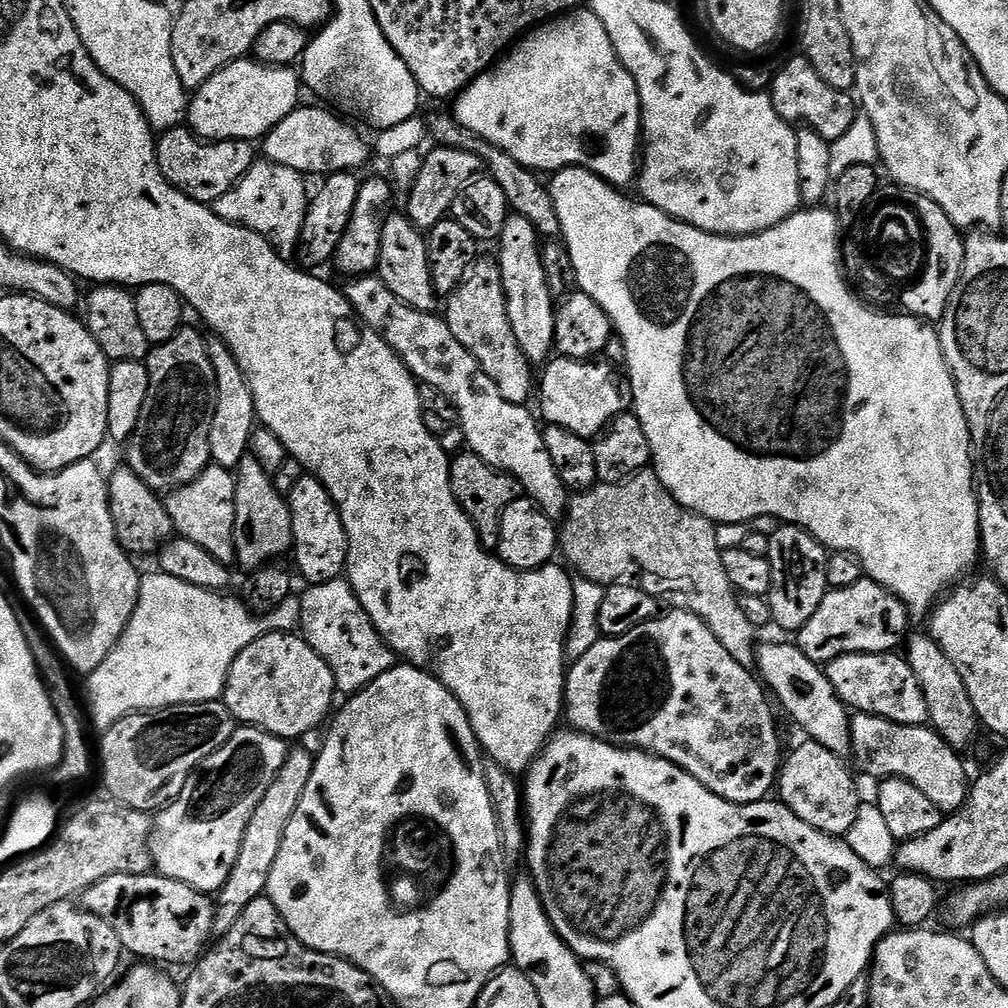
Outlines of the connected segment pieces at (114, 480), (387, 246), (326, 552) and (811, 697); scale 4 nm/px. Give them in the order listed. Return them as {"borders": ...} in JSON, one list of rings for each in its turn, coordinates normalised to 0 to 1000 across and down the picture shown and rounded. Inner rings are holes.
{"borders":[[[[120,462],[112,472],[108,471],[106,477],[109,510],[113,514],[115,533],[123,547],[135,554],[147,552],[150,548],[151,551],[158,549],[173,532],[166,499],[126,462]]],[[[404,213],[380,215],[379,240],[377,241],[377,279],[403,304],[416,310],[432,311],[435,291],[429,282],[429,273],[425,263],[425,239],[418,227],[405,219]]],[[[304,470],[296,474],[292,486],[288,486],[284,495],[290,515],[293,566],[298,566],[306,574],[307,580],[338,574],[345,563],[345,531],[339,522],[337,507],[333,505],[333,499],[327,494],[323,482],[319,482],[313,472]]],[[[755,638],[750,644],[748,663],[769,697],[774,697],[782,705],[783,712],[799,726],[797,729],[801,733],[819,740],[819,744],[834,752],[844,747],[842,703],[829,691],[827,681],[823,681],[821,676],[820,666],[814,660],[800,653],[800,649],[796,649],[789,638]]]]}

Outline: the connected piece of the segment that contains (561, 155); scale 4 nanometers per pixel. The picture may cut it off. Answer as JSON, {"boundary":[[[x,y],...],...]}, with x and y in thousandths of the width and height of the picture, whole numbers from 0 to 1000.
{"boundary":[[[571,10],[566,14],[551,17],[527,29],[519,38],[513,39],[507,45],[506,51],[497,55],[496,59],[484,70],[467,79],[460,86],[460,90],[451,96],[450,103],[452,103],[450,116],[453,122],[462,129],[468,130],[472,135],[476,135],[482,141],[497,147],[520,167],[531,169],[536,173],[539,173],[538,171],[551,173],[557,167],[580,167],[588,171],[590,175],[596,175],[608,187],[616,188],[622,188],[622,183],[626,179],[628,182],[632,178],[633,160],[637,155],[637,120],[635,118],[633,85],[627,74],[621,69],[621,65],[617,65],[617,62],[605,42],[605,34],[601,34],[601,26],[597,26],[597,22],[586,10]]]}

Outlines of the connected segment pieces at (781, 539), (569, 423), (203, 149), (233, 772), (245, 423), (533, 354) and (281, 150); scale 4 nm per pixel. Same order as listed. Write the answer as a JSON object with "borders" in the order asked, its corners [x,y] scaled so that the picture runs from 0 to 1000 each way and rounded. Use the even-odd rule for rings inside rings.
{"borders":[[[[775,519],[774,524],[768,526],[768,530],[763,532],[762,537],[764,546],[761,553],[766,566],[766,580],[760,594],[766,603],[766,619],[769,622],[779,623],[783,629],[789,629],[796,621],[800,621],[800,617],[804,617],[808,605],[812,605],[815,593],[823,585],[819,577],[819,558],[823,548],[816,540],[811,538],[799,524],[793,524],[791,520]]],[[[552,355],[539,366],[540,374],[534,377],[535,412],[540,412],[547,424],[561,425],[574,433],[590,435],[606,421],[609,414],[624,408],[627,382],[605,362],[591,360],[595,359]]],[[[180,125],[158,132],[155,141],[157,169],[181,192],[197,202],[210,204],[224,193],[256,159],[256,151],[248,139],[199,139],[189,127]]],[[[235,721],[219,742],[212,744],[208,752],[190,765],[185,780],[181,780],[181,788],[154,807],[147,836],[152,862],[160,869],[181,875],[197,885],[217,885],[224,871],[228,871],[232,855],[236,855],[236,843],[240,839],[240,827],[244,827],[248,808],[252,808],[252,800],[260,796],[260,788],[268,784],[268,776],[272,776],[276,764],[280,764],[287,745],[287,739],[277,730],[270,730],[259,722]]],[[[217,335],[205,338],[208,363],[212,363],[214,376],[214,402],[212,415],[208,419],[208,456],[209,459],[227,466],[238,463],[240,454],[247,451],[250,431],[255,424],[252,391],[248,391],[248,383],[242,374],[240,363],[236,363],[236,355],[224,343],[224,339]]],[[[508,212],[498,228],[494,245],[496,278],[500,282],[500,295],[504,297],[506,327],[510,327],[510,335],[514,335],[514,343],[518,351],[522,351],[524,360],[529,363],[539,362],[550,349],[553,303],[542,284],[542,272],[538,272],[537,235],[522,216]]],[[[295,105],[284,117],[280,117],[280,121],[276,121],[276,125],[272,125],[261,136],[262,151],[260,147],[260,155],[263,160],[275,162],[278,165],[287,166],[298,172],[305,173],[307,176],[328,173],[330,171],[353,171],[365,159],[365,151],[367,155],[367,143],[360,139],[341,118],[332,110],[326,109],[321,105],[313,105],[317,107],[302,107],[303,105]]]]}

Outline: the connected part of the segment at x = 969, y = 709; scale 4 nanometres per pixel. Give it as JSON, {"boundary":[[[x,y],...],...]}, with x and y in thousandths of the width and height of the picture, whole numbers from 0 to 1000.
{"boundary":[[[914,629],[902,630],[899,635],[899,654],[903,665],[907,665],[907,673],[911,673],[915,692],[919,692],[921,718],[944,743],[955,744],[964,738],[968,730],[968,722],[973,721],[968,711],[966,696],[962,696],[962,688],[958,685],[958,677],[954,677],[954,669],[950,669],[950,661],[935,649],[935,641],[927,637],[924,631]]]}

